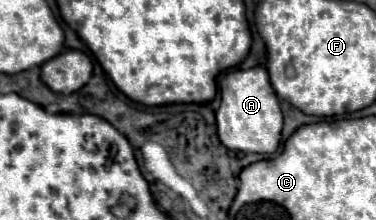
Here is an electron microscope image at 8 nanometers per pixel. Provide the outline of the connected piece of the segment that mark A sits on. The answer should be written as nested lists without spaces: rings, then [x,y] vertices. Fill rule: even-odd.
[[[255,66],[249,70],[231,70],[221,78],[221,106],[217,110],[217,134],[221,142],[235,152],[271,154],[279,148],[283,114],[273,94],[267,68]]]

